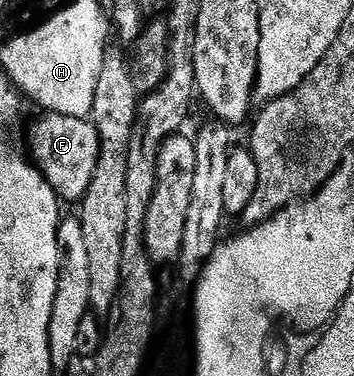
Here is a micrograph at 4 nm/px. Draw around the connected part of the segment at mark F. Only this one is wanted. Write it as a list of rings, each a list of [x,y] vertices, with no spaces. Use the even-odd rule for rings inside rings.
[[[48,112],[40,116],[42,118],[29,130],[28,153],[62,203],[80,203],[91,188],[91,176],[95,176],[95,164],[101,151],[97,123],[89,118]]]

